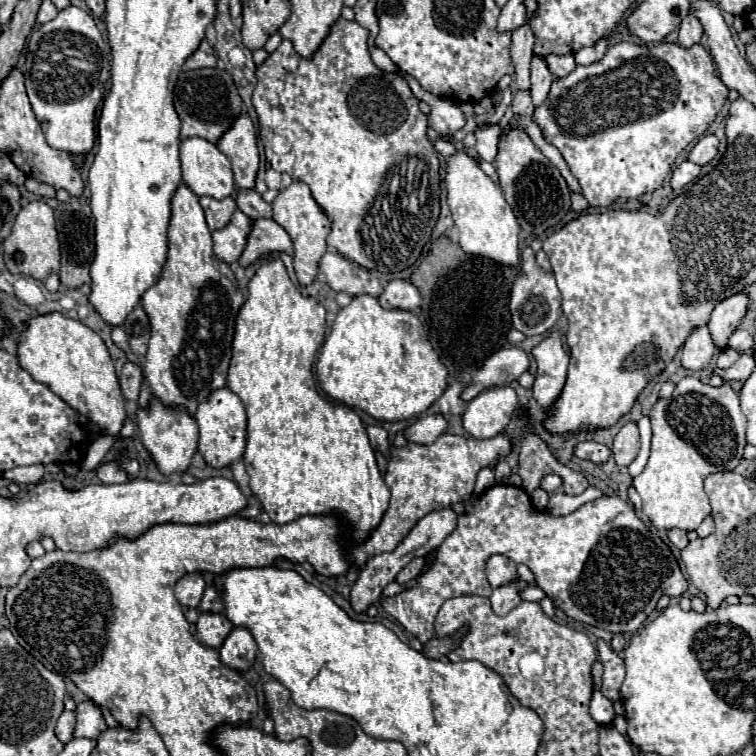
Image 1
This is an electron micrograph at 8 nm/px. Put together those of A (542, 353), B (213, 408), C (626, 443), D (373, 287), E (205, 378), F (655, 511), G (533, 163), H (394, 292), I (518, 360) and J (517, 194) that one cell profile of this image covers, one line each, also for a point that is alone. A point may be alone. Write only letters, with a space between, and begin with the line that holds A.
A
B
C
D
E
F
G J
H
I

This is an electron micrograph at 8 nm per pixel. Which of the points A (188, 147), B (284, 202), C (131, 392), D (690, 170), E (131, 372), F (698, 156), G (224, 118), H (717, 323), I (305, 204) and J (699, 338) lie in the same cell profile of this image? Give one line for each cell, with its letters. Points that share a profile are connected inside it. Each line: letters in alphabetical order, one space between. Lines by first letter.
A
B I
C E
D
F
G
H
J

